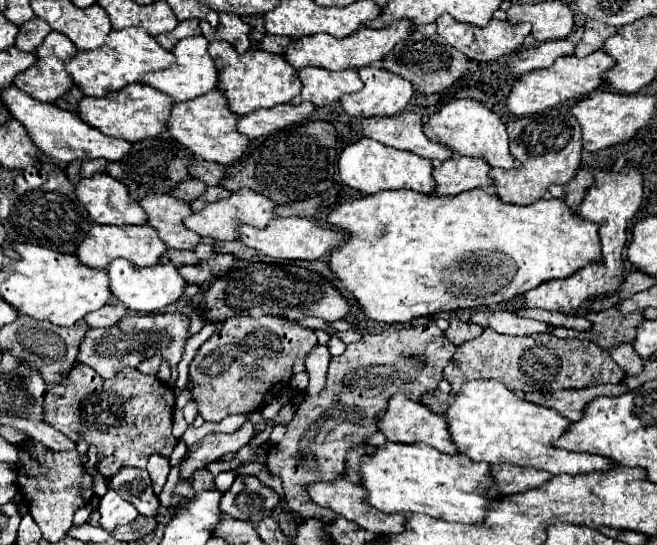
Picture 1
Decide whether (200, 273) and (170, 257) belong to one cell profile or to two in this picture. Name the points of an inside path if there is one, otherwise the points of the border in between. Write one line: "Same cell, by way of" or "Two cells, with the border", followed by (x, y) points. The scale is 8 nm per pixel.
Two cells, with the border (179, 268), (183, 267), (184, 265), (195, 265), (201, 262)

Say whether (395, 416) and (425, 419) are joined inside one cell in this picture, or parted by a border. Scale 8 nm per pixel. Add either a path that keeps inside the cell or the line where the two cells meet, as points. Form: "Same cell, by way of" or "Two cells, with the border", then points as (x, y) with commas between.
Same cell, by way of (411, 417)

